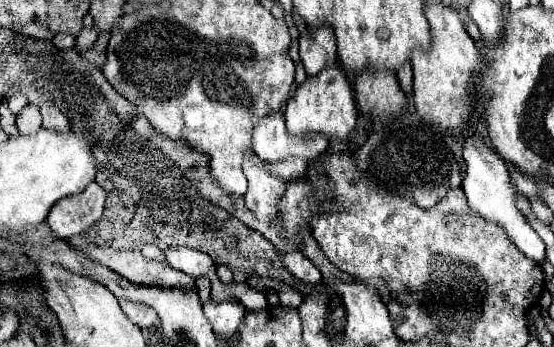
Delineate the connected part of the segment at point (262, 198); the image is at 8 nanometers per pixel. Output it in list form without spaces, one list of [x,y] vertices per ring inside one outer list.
[[[251,157],[243,163],[245,177],[249,181],[249,189],[245,193],[245,203],[251,213],[261,221],[261,213],[265,207],[277,205],[277,199],[283,195],[285,179],[271,175],[257,157]]]

